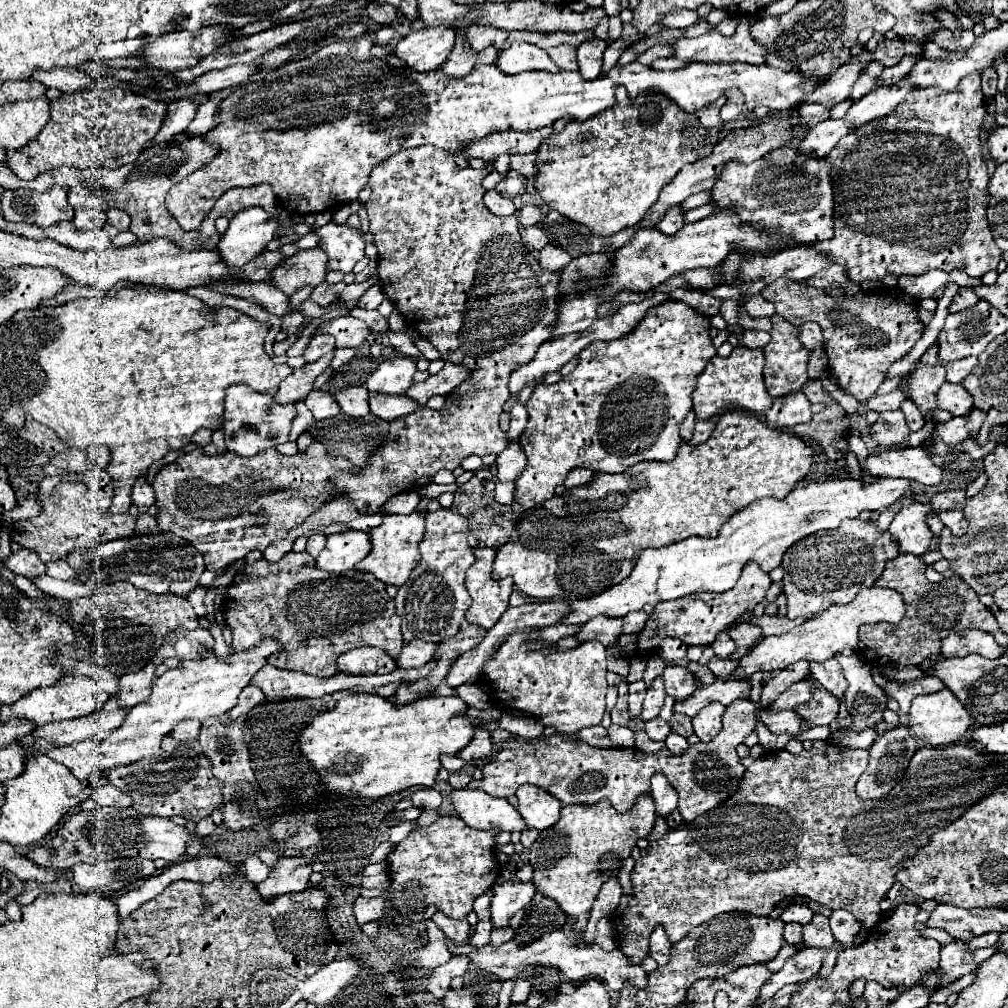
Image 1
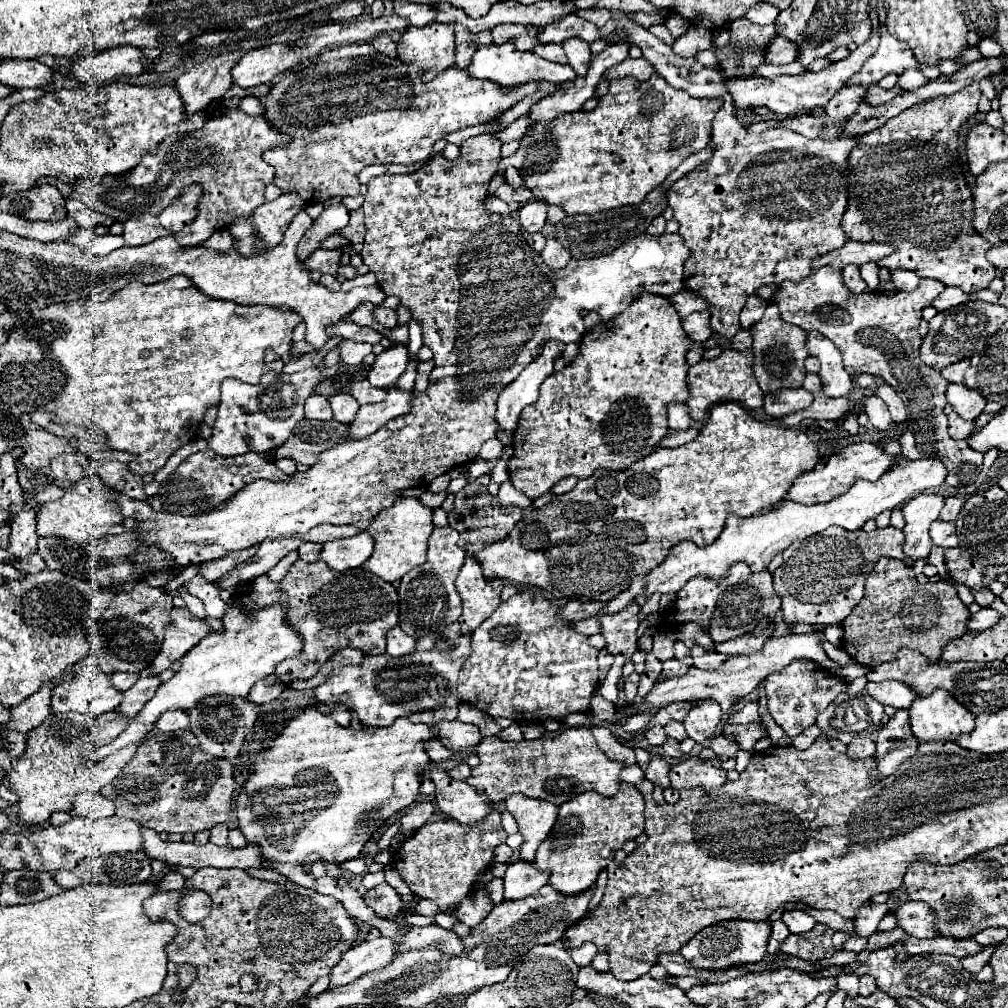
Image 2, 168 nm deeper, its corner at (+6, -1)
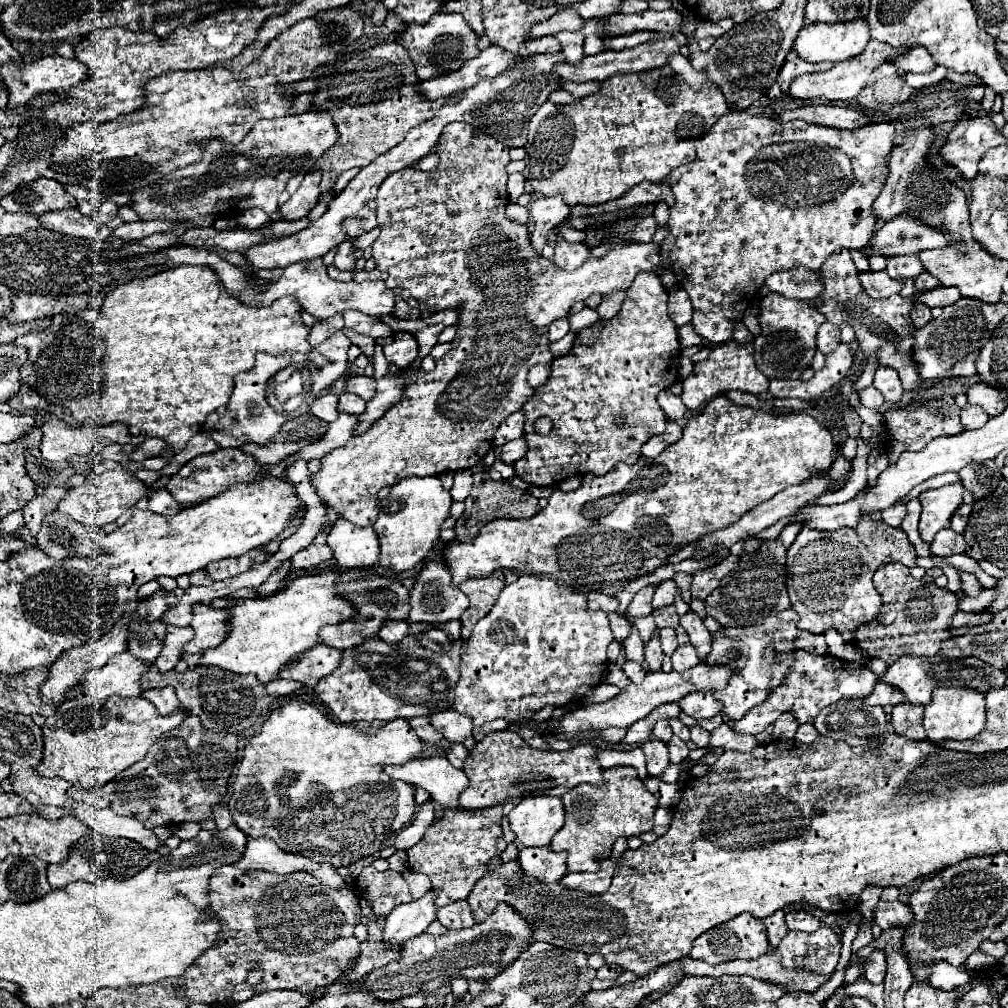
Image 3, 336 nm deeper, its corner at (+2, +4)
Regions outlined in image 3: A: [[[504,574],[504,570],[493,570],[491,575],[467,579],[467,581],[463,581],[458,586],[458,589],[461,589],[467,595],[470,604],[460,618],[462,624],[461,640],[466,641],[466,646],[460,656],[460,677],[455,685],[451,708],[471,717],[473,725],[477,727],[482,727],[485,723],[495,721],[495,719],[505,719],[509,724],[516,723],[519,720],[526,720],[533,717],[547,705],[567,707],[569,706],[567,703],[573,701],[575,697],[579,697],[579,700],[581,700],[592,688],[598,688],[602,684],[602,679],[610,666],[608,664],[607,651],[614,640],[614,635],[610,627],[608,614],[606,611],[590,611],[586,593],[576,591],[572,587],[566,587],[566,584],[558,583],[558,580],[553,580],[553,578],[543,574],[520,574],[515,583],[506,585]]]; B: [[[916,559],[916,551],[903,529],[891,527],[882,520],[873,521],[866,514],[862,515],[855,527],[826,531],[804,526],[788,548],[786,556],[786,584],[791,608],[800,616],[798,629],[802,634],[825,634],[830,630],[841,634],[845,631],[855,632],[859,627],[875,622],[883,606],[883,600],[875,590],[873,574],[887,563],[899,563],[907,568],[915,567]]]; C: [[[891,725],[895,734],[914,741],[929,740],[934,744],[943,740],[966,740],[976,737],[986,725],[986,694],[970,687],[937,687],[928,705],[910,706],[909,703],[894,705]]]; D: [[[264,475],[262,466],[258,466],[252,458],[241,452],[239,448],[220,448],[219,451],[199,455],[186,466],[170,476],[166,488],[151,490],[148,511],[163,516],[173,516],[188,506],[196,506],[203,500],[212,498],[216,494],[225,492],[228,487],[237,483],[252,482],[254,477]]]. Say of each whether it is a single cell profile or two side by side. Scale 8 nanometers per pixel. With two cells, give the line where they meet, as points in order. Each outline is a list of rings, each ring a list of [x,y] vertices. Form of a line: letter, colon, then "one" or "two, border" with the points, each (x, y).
A: two, border (505, 584), (494, 605), (472, 627), (466, 642)
B: one
C: two, border (924, 706), (922, 726), (928, 739)
D: two, border (165, 488), (179, 502), (187, 506)

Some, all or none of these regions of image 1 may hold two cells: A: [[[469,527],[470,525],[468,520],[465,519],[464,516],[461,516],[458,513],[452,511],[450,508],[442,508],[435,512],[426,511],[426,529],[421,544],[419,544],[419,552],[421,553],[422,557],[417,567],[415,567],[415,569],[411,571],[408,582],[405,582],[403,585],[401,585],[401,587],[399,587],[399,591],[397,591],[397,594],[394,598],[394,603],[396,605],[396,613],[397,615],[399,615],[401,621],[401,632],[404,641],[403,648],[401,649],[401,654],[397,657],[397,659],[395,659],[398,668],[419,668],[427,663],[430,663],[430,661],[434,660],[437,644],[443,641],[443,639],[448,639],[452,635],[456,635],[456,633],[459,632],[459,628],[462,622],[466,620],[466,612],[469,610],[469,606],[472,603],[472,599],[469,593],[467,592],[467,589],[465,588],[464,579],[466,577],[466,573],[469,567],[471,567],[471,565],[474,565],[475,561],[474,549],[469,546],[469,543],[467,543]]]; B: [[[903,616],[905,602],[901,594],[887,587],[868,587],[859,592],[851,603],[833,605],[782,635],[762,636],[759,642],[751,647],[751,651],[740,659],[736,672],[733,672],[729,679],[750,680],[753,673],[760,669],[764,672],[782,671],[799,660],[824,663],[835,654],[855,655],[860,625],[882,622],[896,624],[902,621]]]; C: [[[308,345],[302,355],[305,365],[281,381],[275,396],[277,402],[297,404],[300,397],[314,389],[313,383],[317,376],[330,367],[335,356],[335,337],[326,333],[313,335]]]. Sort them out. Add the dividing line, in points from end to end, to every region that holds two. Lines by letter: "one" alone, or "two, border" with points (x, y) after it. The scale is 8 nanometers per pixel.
A: two, border (404, 642), (412, 638), (421, 638), (437, 643)
B: one
C: two, border (333, 352), (329, 351), (315, 360), (306, 362)

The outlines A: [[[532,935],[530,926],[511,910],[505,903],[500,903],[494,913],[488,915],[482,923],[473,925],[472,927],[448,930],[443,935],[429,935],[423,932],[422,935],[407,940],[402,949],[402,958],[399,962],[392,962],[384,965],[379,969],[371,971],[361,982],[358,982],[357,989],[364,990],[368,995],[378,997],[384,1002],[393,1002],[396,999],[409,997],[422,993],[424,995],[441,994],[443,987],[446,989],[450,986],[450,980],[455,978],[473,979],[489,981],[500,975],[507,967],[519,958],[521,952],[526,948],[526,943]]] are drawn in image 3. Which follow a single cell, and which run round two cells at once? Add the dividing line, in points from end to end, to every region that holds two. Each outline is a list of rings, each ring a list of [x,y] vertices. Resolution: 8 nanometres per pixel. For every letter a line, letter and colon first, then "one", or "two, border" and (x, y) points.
A: one

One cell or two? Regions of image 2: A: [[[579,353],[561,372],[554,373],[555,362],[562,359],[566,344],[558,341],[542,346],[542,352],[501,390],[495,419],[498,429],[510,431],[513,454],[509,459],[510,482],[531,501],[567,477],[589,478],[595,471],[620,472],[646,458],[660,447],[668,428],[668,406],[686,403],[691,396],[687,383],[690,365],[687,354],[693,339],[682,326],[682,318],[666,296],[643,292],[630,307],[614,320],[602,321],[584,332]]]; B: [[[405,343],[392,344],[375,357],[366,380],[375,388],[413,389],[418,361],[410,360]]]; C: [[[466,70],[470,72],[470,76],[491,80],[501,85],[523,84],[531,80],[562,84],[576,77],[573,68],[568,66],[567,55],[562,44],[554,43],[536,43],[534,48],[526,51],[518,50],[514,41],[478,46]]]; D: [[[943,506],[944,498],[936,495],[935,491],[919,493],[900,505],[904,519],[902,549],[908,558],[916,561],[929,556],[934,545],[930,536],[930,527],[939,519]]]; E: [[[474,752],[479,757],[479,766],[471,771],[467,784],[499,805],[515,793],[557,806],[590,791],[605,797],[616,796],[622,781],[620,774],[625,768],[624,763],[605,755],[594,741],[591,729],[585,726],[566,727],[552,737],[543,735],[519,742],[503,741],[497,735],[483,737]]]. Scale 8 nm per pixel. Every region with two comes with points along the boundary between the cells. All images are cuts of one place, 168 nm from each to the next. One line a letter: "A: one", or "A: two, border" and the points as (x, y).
A: two, border (554, 373), (540, 385), (537, 399), (520, 412), (513, 432)
B: two, border (411, 360), (403, 373), (394, 386)
C: two, border (532, 48), (536, 54), (545, 59), (567, 65)
D: one
E: one

